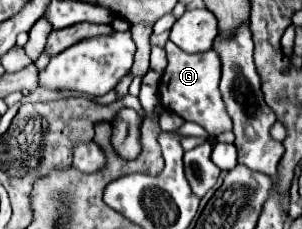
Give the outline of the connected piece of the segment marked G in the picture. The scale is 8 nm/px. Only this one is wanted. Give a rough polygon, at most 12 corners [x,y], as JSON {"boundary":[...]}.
{"boundary":[[167,41],[165,109],[209,135],[233,129],[219,93],[215,49]]}

